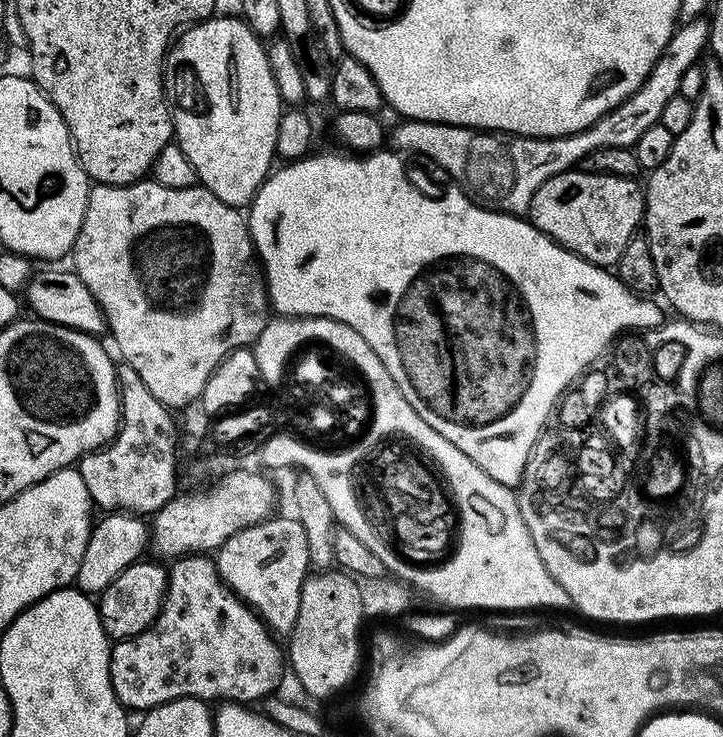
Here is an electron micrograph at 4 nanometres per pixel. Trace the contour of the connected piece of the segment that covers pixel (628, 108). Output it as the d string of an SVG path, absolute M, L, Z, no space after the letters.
M699 18L689 24L679 25L673 32L668 45L662 50L660 61L652 67L650 74L642 82L642 86L638 86L638 90L634 90L634 94L630 94L630 98L623 100L614 110L607 112L597 124L591 124L580 132L571 132L569 136L515 136L512 132L485 131L483 136L485 142L488 143L487 207L494 212L507 212L509 216L523 217L527 213L538 186L542 186L542 182L546 182L558 174L569 171L573 166L579 165L584 156L590 154L595 148L632 148L638 142L638 138L642 138L645 130L650 130L650 126L659 124L662 118L662 109L666 107L666 102L670 102L670 98L680 95L682 74L686 74L686 70L694 67L697 61L701 59L700 51L704 52L707 47L707 19Z

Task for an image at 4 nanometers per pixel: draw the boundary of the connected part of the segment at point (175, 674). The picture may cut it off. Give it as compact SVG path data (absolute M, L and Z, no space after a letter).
M189 554L179 557L168 568L168 585L164 591L164 601L160 607L160 612L154 618L154 622L145 632L140 632L137 636L130 637L129 640L117 640L111 645L112 657L110 658L110 674L112 675L112 685L114 694L118 702L124 705L125 709L133 710L137 708L137 713L143 714L149 708L156 708L159 704L165 704L171 700L177 700L183 696L193 696L205 702L252 702L248 700L263 701L265 696L269 696L277 691L280 679L286 676L286 652L283 647L276 645L277 637L273 635L267 624L260 619L257 613L253 612L220 576L220 571L216 568L215 559L204 554Z

